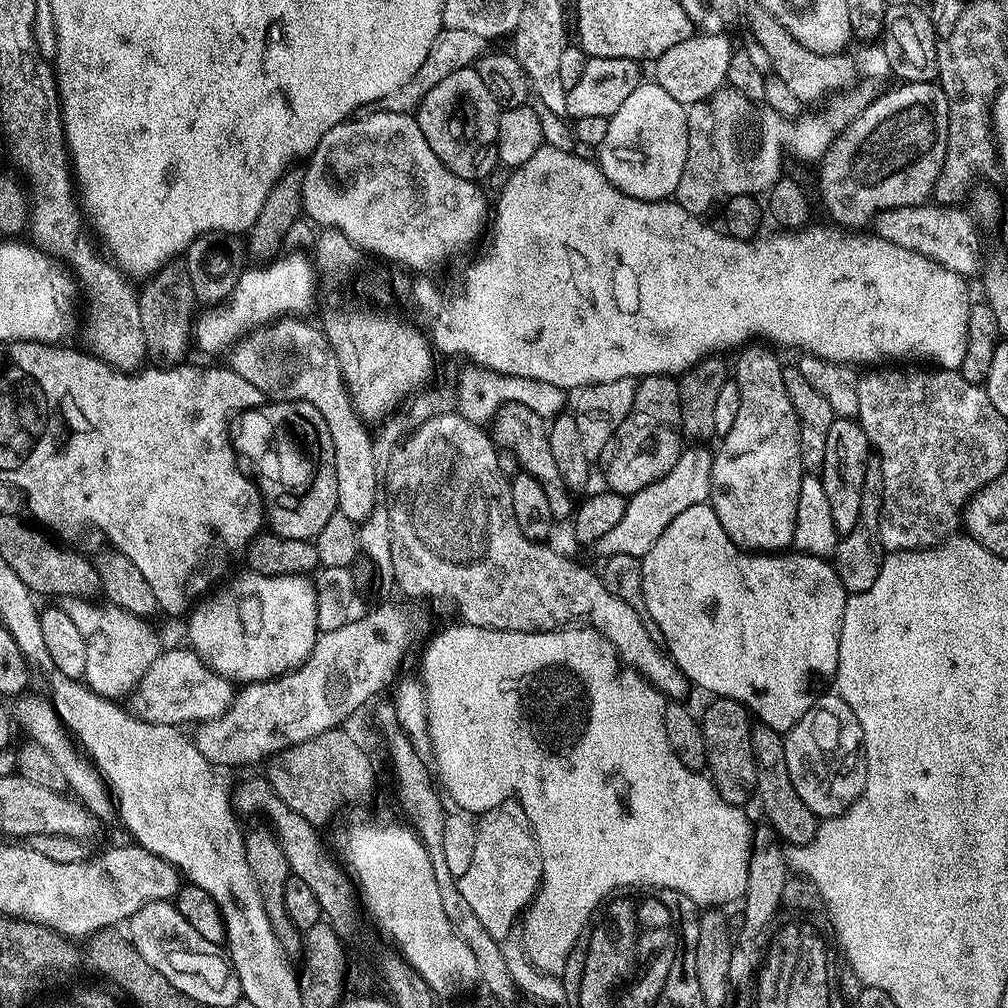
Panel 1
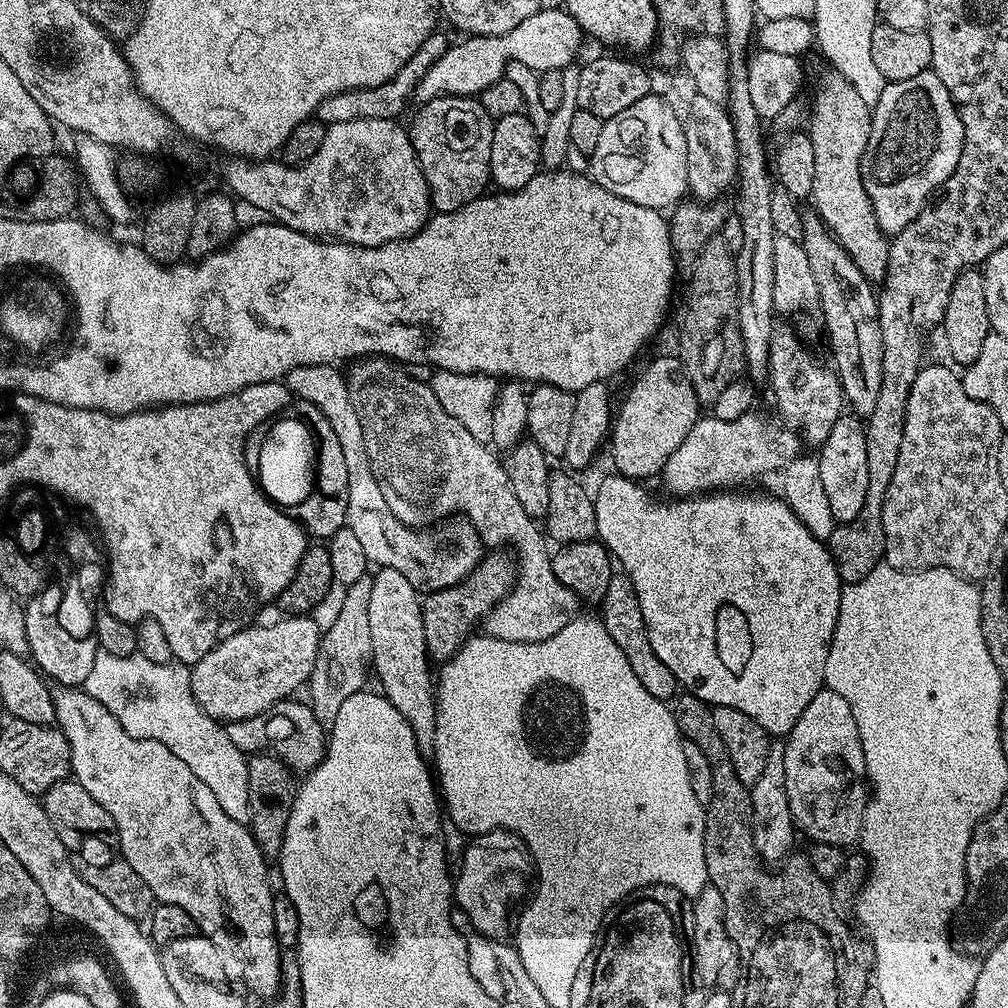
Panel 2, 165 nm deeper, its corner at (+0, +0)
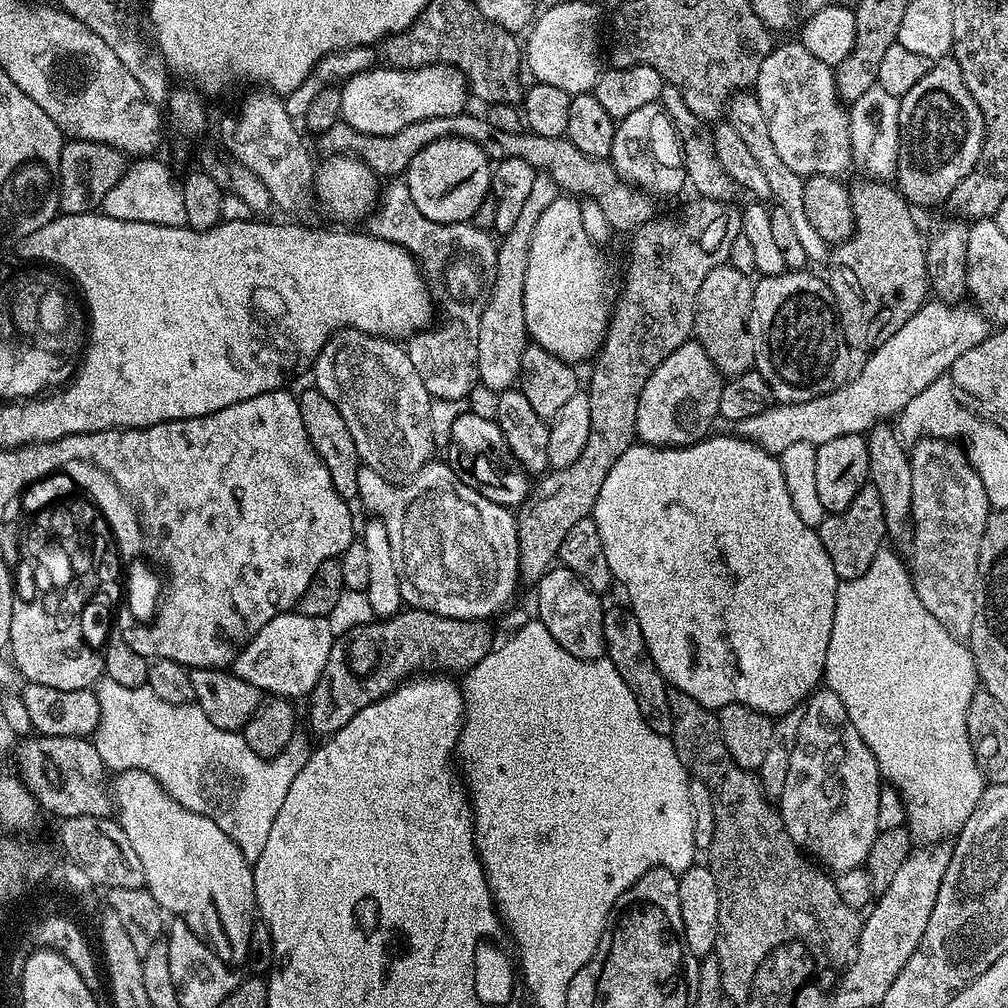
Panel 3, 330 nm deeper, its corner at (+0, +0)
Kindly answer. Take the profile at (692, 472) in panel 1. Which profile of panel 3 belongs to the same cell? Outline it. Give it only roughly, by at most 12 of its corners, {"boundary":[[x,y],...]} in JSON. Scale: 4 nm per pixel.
{"boundary":[[929,299],[841,388],[773,403],[735,435],[779,454],[867,433],[989,334]]}

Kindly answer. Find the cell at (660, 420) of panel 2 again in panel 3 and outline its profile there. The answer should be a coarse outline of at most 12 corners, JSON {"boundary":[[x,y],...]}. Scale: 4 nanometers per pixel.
{"boundary":[[695,342],[646,378],[636,440],[684,448],[713,431],[725,377]]}

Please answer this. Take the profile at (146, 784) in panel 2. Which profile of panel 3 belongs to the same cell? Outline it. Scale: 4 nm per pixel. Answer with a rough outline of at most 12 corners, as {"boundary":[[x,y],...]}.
{"boundary":[[117,772],[144,887],[223,964],[248,959],[252,864],[150,774]]}

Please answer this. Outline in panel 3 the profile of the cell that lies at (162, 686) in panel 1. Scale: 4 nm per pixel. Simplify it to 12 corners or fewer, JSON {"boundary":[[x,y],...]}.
{"boundary":[[275,616],[234,661],[250,686],[307,697],[330,658],[331,619]]}

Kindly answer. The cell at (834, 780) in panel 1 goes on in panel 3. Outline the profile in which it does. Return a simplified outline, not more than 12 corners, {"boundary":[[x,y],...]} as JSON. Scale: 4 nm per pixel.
{"boundary":[[826,686],[778,797],[786,834],[833,873],[861,867],[882,777]]}

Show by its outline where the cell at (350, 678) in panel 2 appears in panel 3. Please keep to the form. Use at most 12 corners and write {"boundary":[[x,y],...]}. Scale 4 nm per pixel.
{"boundary":[[95,685],[105,769],[145,772],[249,862],[313,754],[263,760],[199,704]]}

